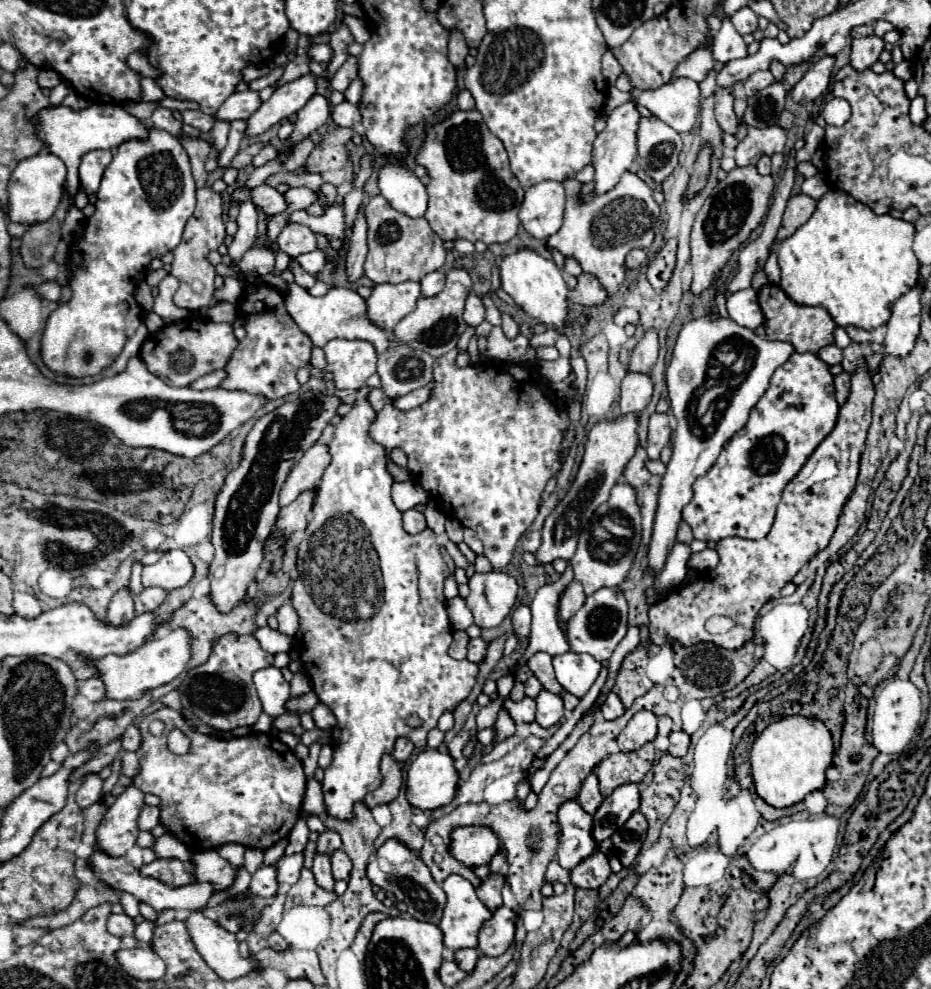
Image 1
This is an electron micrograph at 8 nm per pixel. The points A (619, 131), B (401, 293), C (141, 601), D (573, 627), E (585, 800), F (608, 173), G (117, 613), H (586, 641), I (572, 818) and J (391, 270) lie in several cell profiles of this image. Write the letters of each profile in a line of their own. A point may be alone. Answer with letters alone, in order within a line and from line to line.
A F
B
C
D H
E
G
I
J

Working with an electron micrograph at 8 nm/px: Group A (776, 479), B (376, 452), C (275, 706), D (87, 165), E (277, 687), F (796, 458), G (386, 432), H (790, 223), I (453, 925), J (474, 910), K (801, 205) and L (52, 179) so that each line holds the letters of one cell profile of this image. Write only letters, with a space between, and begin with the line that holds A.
A F
B
C E
D
G
H K
I J
L

